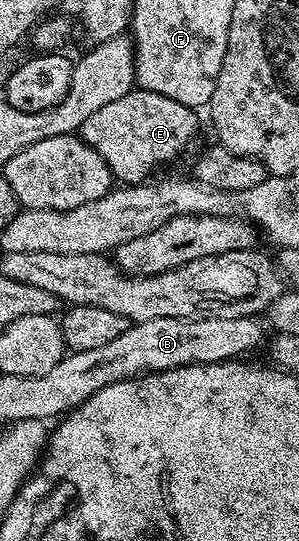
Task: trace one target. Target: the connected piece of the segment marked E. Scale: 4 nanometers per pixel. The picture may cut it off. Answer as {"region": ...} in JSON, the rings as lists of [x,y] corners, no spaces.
{"region":[[[137,87],[112,103],[99,107],[95,115],[81,124],[79,136],[103,155],[118,182],[139,185],[150,180],[152,169],[175,160],[192,143],[197,133],[197,116],[188,105]]]}

